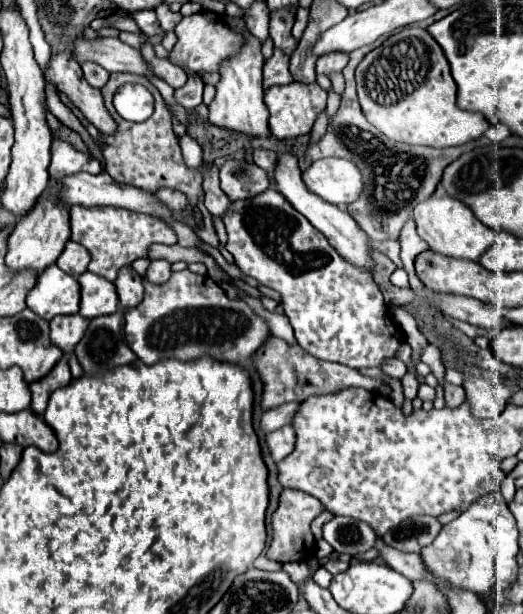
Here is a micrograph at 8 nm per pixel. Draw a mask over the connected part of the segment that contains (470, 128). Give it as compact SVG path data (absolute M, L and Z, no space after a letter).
M410 26L402 28L400 32L384 40L384 44L380 44L376 50L368 52L356 68L356 84L358 84L358 100L368 122L396 142L448 148L448 146L460 146L470 140L476 140L490 128L490 122L480 112L458 110L456 104L458 88L450 74L448 60L442 48L436 44L436 40L422 28L410 28Z

